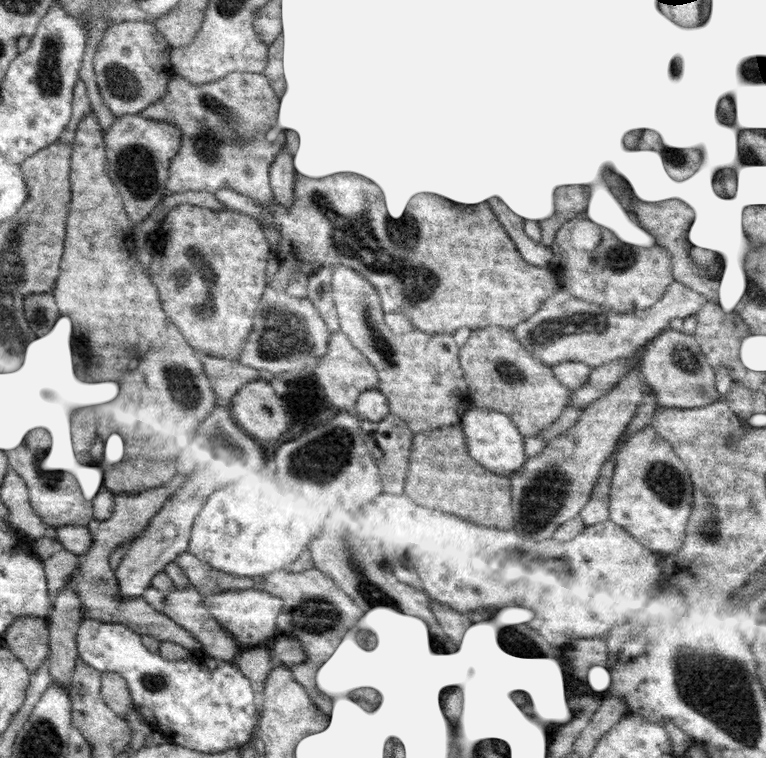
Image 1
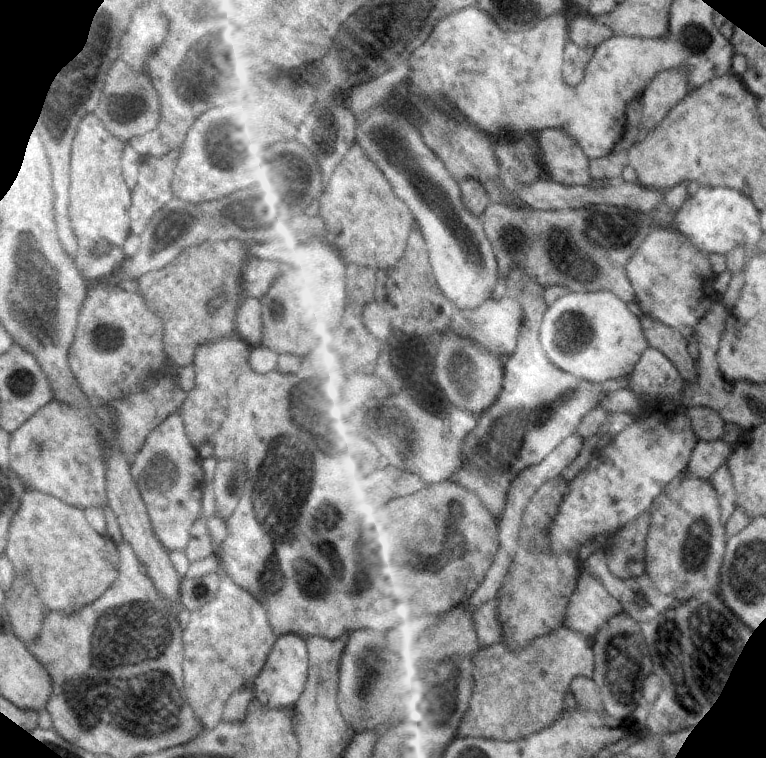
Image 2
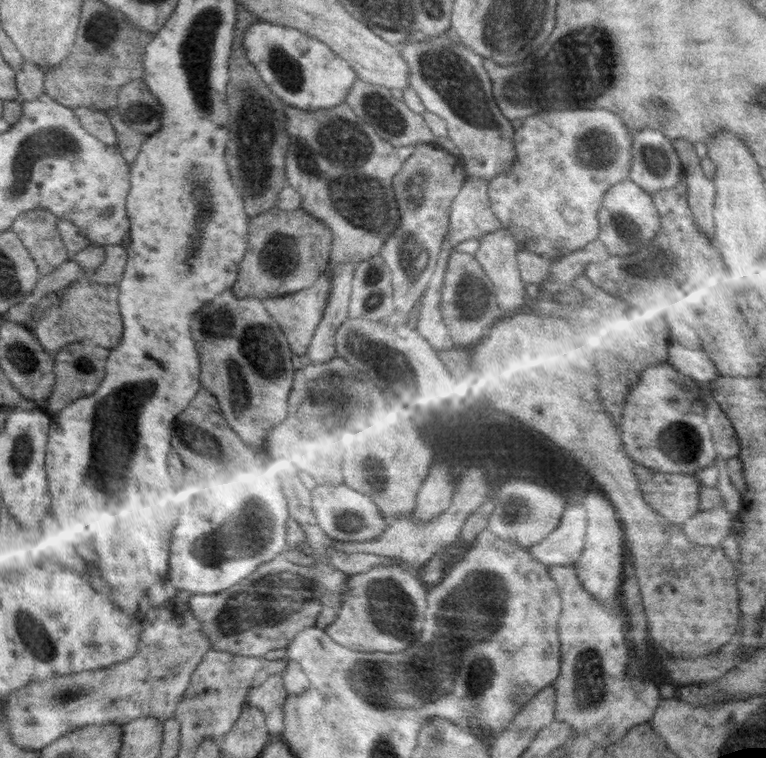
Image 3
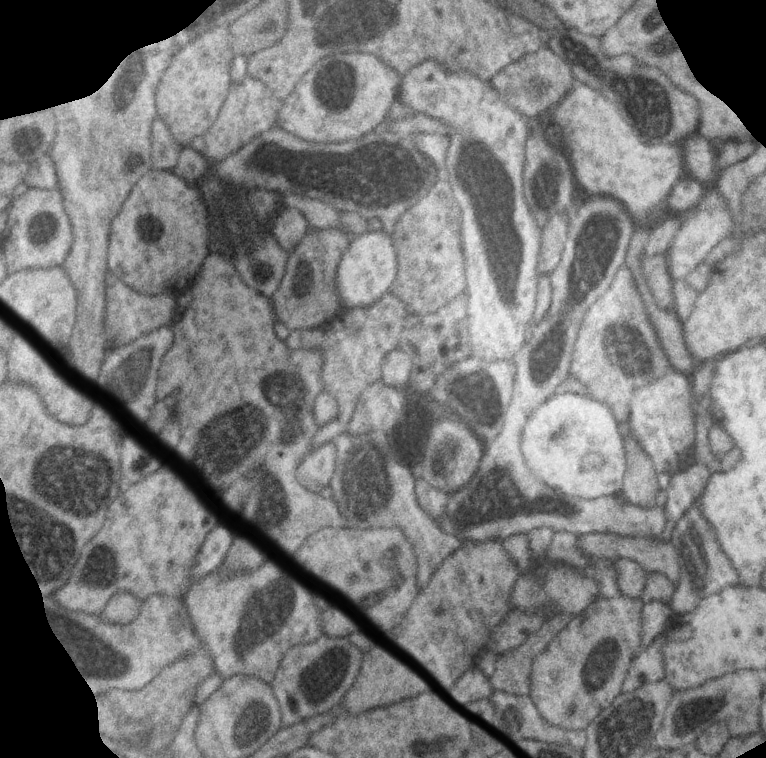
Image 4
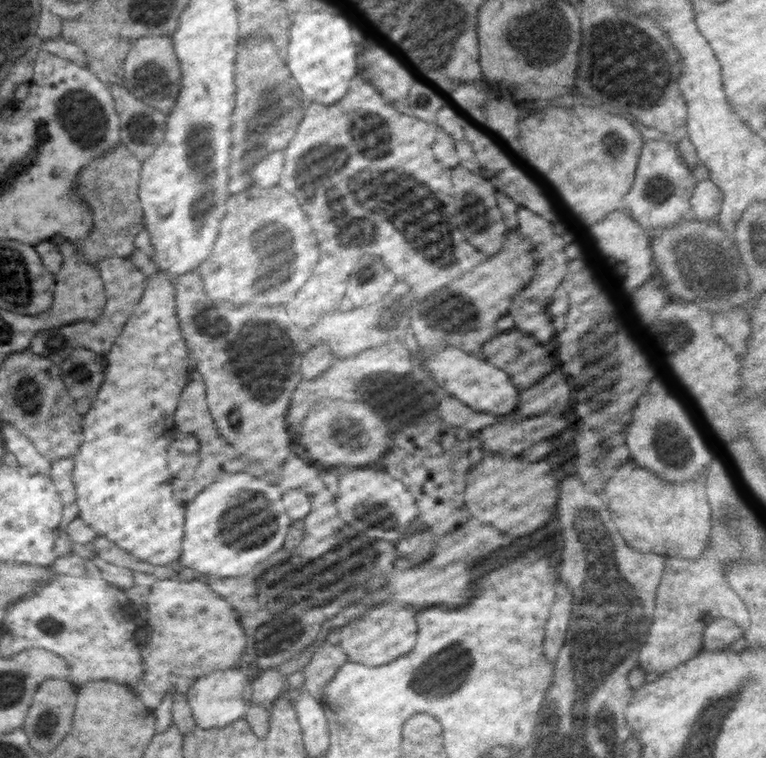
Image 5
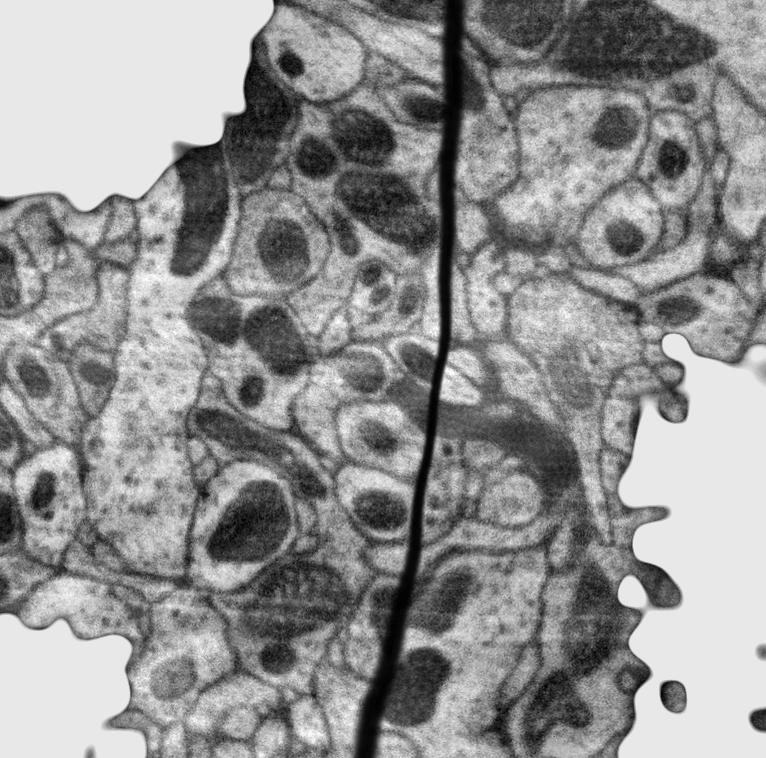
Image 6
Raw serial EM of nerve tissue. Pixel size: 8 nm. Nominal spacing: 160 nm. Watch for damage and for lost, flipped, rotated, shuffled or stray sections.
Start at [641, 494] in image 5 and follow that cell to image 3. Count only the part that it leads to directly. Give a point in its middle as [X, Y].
[676, 497]

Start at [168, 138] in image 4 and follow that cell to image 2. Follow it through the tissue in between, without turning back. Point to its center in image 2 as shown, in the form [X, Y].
[68, 78]

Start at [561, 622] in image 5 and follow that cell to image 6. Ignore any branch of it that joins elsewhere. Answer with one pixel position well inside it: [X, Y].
[521, 679]

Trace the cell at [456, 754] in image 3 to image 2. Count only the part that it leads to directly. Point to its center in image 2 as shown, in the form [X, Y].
[575, 60]

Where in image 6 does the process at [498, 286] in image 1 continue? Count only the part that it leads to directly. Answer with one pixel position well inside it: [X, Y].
[363, 174]

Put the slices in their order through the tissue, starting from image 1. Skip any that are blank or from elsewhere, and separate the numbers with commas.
1, 4, 2, 5, 6, 3

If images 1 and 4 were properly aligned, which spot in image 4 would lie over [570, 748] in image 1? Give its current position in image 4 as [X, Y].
[621, 52]

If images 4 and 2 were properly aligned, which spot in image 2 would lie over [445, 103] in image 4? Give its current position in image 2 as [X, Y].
[319, 89]

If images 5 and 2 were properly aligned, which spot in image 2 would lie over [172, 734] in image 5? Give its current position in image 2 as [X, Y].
[765, 210]

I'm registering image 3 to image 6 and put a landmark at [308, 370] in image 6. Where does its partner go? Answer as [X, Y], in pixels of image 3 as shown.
[291, 400]

